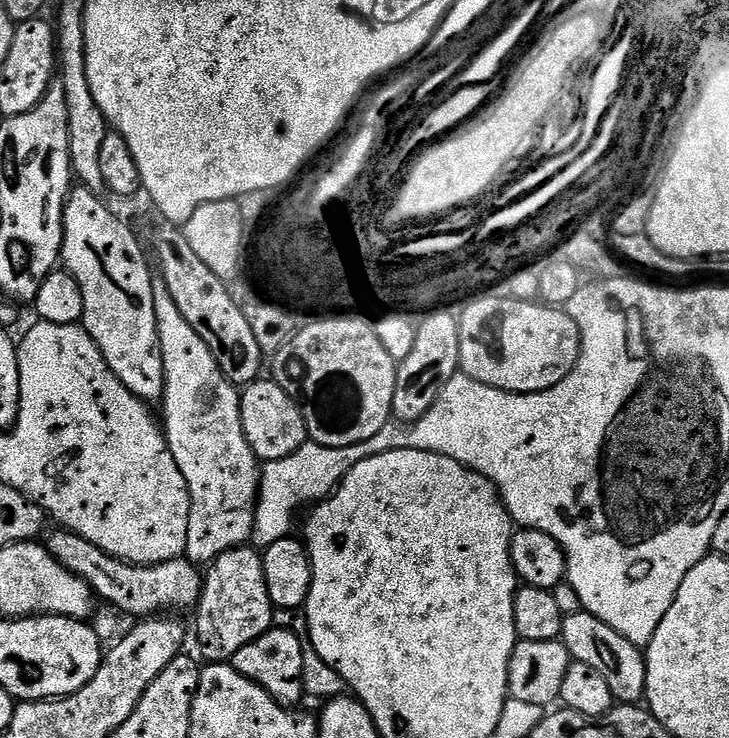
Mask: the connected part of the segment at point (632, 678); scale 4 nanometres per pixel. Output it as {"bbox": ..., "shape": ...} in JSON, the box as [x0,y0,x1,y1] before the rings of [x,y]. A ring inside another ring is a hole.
{"bbox":[560,611,648,706],"shape":[[[581,611],[565,615],[560,634],[572,660],[586,662],[586,666],[594,666],[594,670],[598,670],[598,674],[606,678],[613,701],[624,706],[636,706],[645,699],[644,687],[648,669],[645,653],[622,634],[618,634],[618,630],[606,626],[606,622],[594,618],[588,612]]]}

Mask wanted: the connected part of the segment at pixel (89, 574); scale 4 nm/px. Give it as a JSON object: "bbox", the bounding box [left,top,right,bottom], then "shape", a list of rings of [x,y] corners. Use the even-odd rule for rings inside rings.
{"bbox":[46,530,204,618],"shape":[[[55,530],[47,533],[46,547],[49,554],[66,570],[81,576],[101,601],[109,600],[113,609],[121,608],[135,618],[156,618],[161,614],[180,614],[183,608],[195,609],[204,591],[202,572],[187,558],[161,564],[128,564],[106,554],[77,532]],[[101,596],[101,597],[100,597]],[[116,607],[116,608],[115,608]]]}

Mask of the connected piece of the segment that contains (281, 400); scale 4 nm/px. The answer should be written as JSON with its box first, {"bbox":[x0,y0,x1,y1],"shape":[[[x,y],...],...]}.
{"bbox":[240,378,308,462],"shape":[[[257,378],[243,389],[240,413],[246,442],[250,442],[257,461],[267,462],[286,458],[308,440],[308,427],[300,412],[300,405],[289,392],[282,390],[282,386],[278,386],[271,378]]]}

